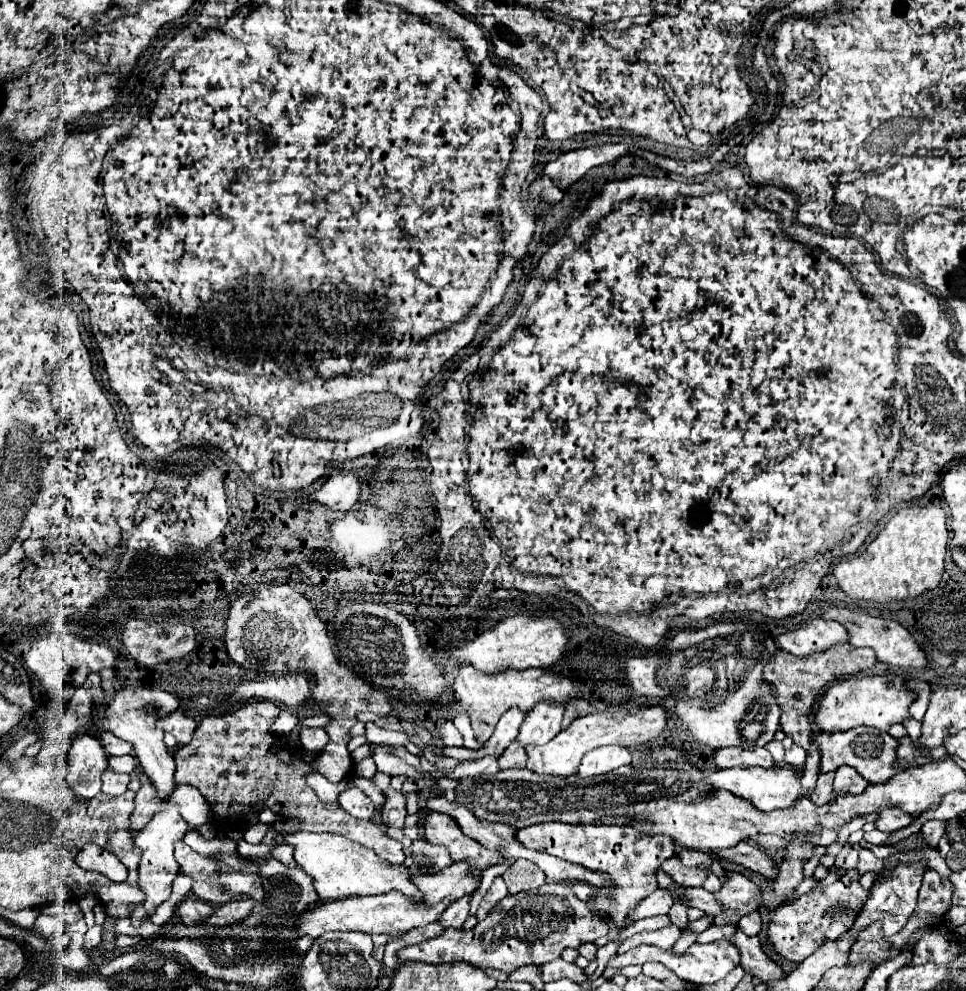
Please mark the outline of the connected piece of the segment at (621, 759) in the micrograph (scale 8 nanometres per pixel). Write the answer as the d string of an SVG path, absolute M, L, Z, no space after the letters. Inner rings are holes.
M603 745L593 751L589 751L581 765L579 765L579 775L601 775L619 769L621 765L631 763L631 751L621 745Z

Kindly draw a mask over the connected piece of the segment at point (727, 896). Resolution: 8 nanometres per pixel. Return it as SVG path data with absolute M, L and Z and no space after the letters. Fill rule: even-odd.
M725 871L725 881L719 891L715 891L715 899L721 905L719 915L715 917L717 926L727 923L737 923L743 915L753 911L761 903L759 885L755 885L751 879L747 879L741 873Z

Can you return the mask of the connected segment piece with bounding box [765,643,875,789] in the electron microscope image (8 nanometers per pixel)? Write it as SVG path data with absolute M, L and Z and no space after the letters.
M837 643L825 651L815 651L807 657L795 657L783 649L775 653L775 657L767 663L765 667L765 679L773 685L777 703L783 709L781 715L781 727L783 731L793 737L797 745L801 745L807 751L805 768L801 778L801 785L804 789L811 789L816 786L820 774L820 754L817 753L817 747L813 743L813 729L811 729L811 707L817 699L817 695L833 681L839 677L849 677L855 673L861 673L869 669L875 663L875 653L869 647L853 647L847 643Z

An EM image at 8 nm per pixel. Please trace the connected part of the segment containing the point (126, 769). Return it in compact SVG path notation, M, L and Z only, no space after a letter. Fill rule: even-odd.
M123 755L123 757L109 757L109 767L117 773L133 773L137 767L133 755Z

